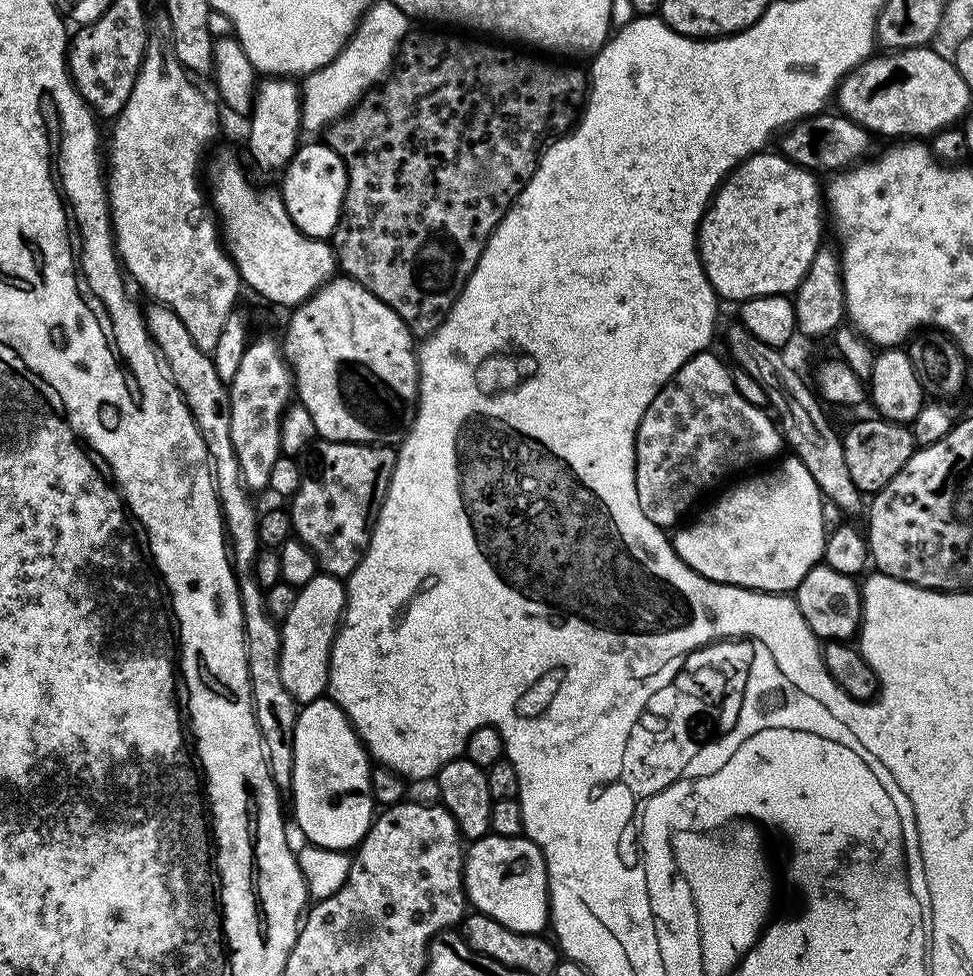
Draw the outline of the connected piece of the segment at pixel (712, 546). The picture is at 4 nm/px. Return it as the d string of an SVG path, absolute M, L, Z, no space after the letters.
M792 454L788 458L789 460L781 459L775 465L777 468L765 476L749 475L744 478L749 480L744 480L741 484L733 483L733 488L725 496L717 495L712 508L706 509L693 524L685 523L675 533L677 536L671 537L678 558L682 558L688 568L719 584L736 584L739 588L754 588L777 594L795 593L812 568L821 563L826 539L826 504L819 486L799 457Z

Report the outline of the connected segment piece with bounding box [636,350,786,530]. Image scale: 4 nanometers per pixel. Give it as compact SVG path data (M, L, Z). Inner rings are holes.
M712 350L690 357L660 389L654 402L650 402L636 431L636 489L642 514L646 514L650 522L662 529L675 529L685 519L683 516L707 492L717 491L715 488L723 480L731 481L735 472L747 473L752 470L747 468L755 464L764 464L772 459L775 461L781 455L780 447L784 448L786 443L777 421L772 416L768 417L764 411L761 405L751 404L742 398L736 388L733 373L728 373L727 366Z

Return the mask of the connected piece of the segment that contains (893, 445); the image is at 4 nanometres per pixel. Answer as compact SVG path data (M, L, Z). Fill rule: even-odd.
M883 418L875 419L858 421L842 436L847 469L850 470L854 486L861 494L881 492L895 478L898 470L906 466L906 462L918 447L911 427L895 424Z

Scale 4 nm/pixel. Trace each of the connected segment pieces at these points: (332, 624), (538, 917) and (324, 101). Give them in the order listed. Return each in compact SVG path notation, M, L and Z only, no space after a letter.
M317 574L297 591L294 610L283 617L280 632L280 677L283 685L301 705L319 700L329 691L328 665L332 643L344 619L346 588L337 577Z
M483 836L467 849L462 875L467 903L475 911L483 912L515 932L540 934L545 931L543 928L549 927L548 867L544 865L544 855L534 841L524 836Z
M363 15L356 25L348 43L326 66L319 68L317 72L309 72L303 77L300 90L300 127L305 133L323 133L329 124L349 113L355 108L356 103L368 92L368 19Z

